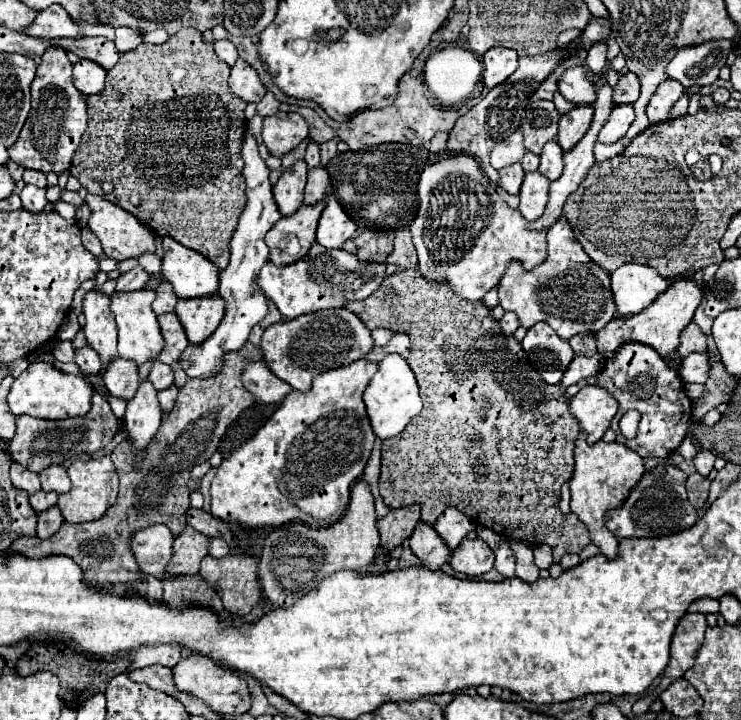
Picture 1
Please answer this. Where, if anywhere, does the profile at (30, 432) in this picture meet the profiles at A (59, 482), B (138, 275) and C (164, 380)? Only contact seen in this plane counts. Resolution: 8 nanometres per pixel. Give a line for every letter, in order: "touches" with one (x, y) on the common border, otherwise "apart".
A: touches (49, 465)
B: apart
C: apart

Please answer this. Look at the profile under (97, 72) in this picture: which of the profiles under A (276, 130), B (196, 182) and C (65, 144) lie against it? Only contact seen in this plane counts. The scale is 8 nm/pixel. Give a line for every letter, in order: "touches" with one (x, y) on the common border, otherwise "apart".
A: apart
B: touches (102, 88)
C: touches (74, 84)

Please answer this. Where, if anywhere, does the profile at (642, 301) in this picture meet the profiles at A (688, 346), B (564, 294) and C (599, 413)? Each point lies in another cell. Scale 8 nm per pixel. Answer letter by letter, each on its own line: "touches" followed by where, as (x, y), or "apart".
A: apart
B: touches (611, 294)
C: apart

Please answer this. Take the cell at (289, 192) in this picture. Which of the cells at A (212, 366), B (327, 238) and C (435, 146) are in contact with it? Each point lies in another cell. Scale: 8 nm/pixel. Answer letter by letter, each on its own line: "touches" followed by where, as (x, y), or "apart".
A: touches (275, 201)
B: apart
C: apart

